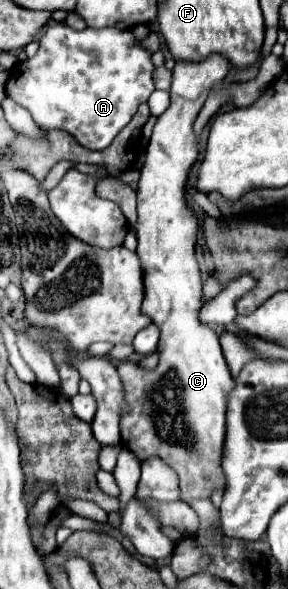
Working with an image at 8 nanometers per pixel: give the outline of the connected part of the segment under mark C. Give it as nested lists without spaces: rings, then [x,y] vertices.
[[[209,55],[199,63],[177,61],[173,67],[173,85],[171,85],[171,105],[157,119],[153,127],[153,135],[147,147],[147,163],[141,169],[139,189],[137,189],[137,211],[139,219],[133,227],[139,245],[137,253],[141,257],[141,265],[145,271],[145,301],[143,313],[153,319],[153,323],[161,329],[163,349],[159,353],[159,363],[155,369],[141,369],[137,361],[121,361],[117,371],[125,385],[125,401],[129,403],[129,413],[121,417],[121,441],[127,449],[131,449],[141,461],[151,455],[159,455],[165,459],[179,475],[181,501],[191,499],[211,499],[213,491],[225,489],[225,473],[221,469],[221,453],[225,441],[225,411],[227,411],[227,395],[233,391],[235,381],[229,375],[229,367],[223,359],[221,345],[217,333],[203,325],[197,319],[201,303],[201,273],[195,259],[195,243],[199,229],[199,213],[189,207],[185,199],[187,179],[193,163],[199,157],[197,137],[193,131],[193,121],[203,107],[203,91],[205,97],[209,91],[225,79],[229,73],[229,61],[223,55]]]

